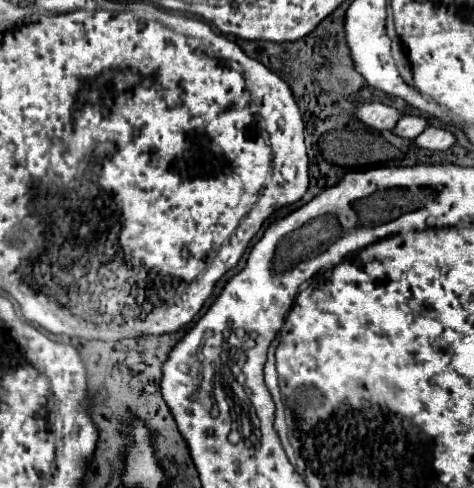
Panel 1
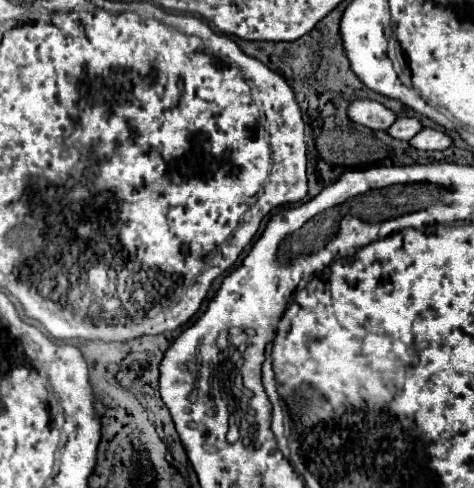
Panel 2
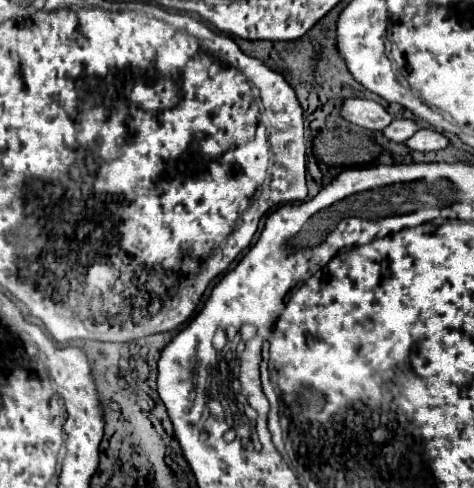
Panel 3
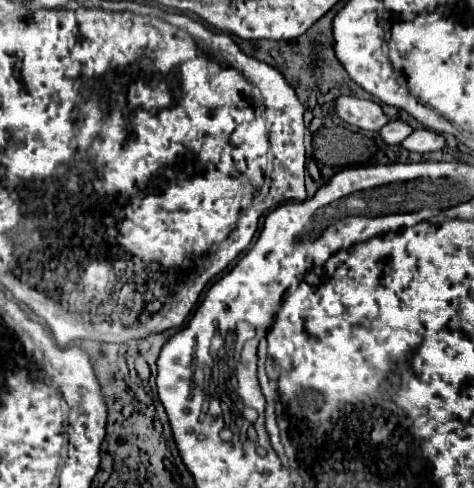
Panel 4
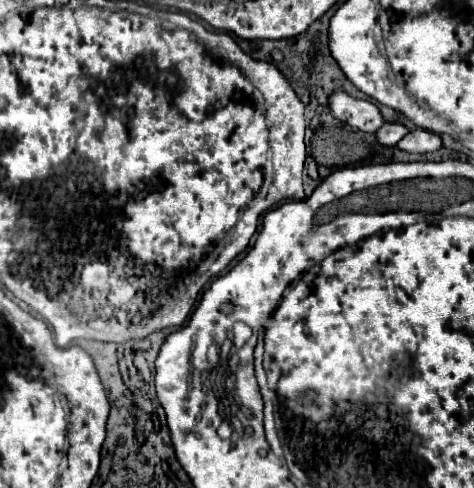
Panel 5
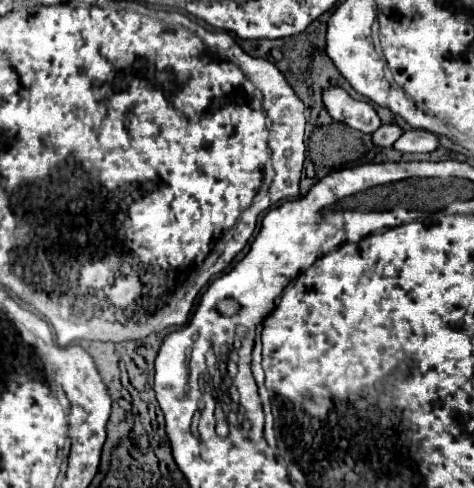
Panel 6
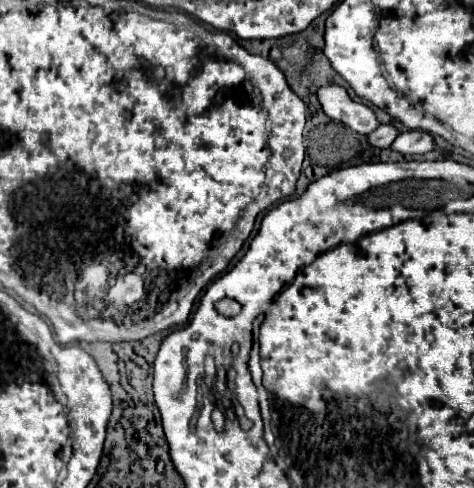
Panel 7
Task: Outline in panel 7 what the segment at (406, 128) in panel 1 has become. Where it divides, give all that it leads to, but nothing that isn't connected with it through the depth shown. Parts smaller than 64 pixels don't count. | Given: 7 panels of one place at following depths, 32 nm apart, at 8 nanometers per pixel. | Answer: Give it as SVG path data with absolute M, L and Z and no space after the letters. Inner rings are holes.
M378 126L374 132L368 134L368 144L372 144L374 148L388 148L396 136L398 130L394 126Z

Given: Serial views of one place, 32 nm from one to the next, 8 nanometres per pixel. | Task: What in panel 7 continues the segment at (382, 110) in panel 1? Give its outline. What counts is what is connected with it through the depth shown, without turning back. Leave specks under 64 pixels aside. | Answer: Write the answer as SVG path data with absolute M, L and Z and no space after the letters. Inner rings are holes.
M328 84L318 88L316 96L328 118L350 126L358 134L368 134L378 126L374 112L368 106L350 100L350 96L346 94L346 88L338 84Z

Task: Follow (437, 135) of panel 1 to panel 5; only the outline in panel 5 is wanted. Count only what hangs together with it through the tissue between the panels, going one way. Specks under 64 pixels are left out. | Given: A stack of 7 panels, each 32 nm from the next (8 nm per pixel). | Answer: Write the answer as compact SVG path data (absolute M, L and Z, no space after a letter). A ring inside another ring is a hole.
M416 128L416 130L410 130L396 146L406 152L434 152L442 146L442 140L434 132Z

